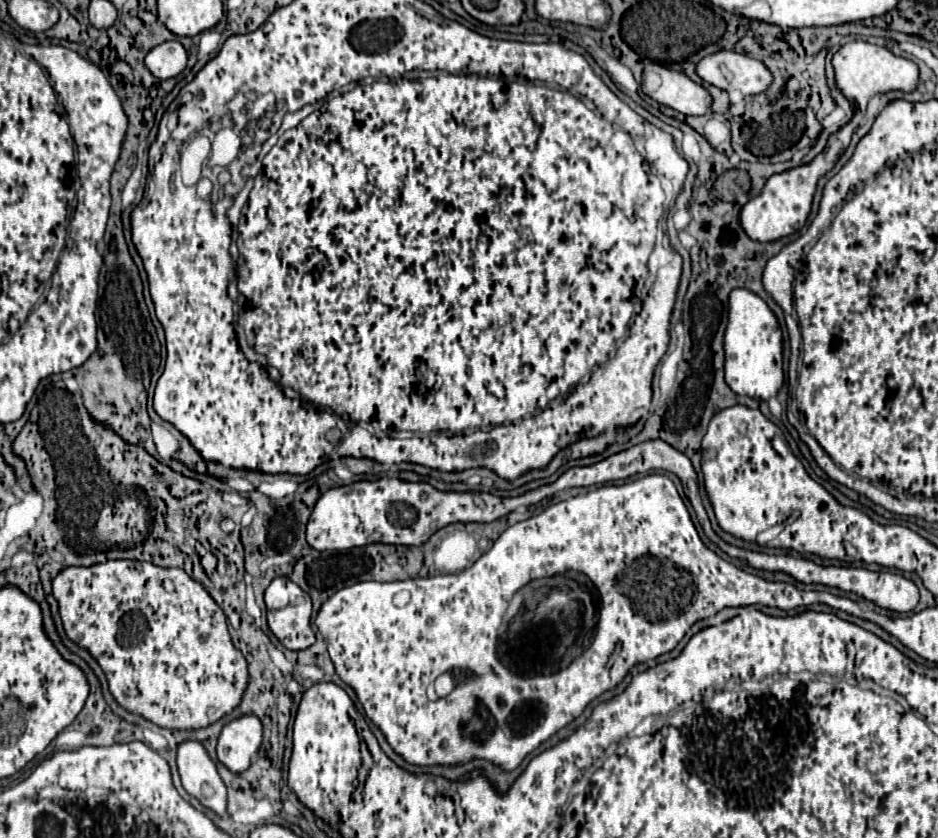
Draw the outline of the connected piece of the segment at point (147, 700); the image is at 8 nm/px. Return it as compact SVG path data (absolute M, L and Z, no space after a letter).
M109 560L105 564L95 564L95 566L89 566L89 568L65 568L53 580L53 596L59 604L59 616L61 616L67 638L71 642L75 642L77 646L85 648L95 658L95 662L105 672L111 696L127 712L137 714L137 716L141 716L141 718L145 718L145 720L149 720L149 722L153 722L161 728L199 730L199 728L205 728L205 726L221 720L223 716L231 714L241 704L243 692L247 690L247 684L249 684L247 660L231 642L223 610L209 596L209 592L199 582L195 582L185 570L181 570L181 568L161 568L161 566L155 566L151 562L139 562L139 560Z

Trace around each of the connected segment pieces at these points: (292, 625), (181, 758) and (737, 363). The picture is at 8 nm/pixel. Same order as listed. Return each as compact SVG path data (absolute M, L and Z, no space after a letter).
M275 578L265 590L265 606L267 606L267 622L269 630L279 638L279 642L289 650L305 650L315 642L315 634L311 630L311 598L289 578Z
M187 740L179 744L177 766L183 788L217 816L227 814L227 790L201 742Z
M733 290L729 298L729 324L725 330L725 382L739 396L745 394L769 400L777 396L783 380L783 334L777 316L751 290Z

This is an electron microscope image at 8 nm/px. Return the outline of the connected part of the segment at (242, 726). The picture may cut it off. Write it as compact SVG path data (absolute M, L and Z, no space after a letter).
M241 716L229 722L217 742L217 758L231 772L241 774L251 766L251 758L261 748L261 720L257 716Z

